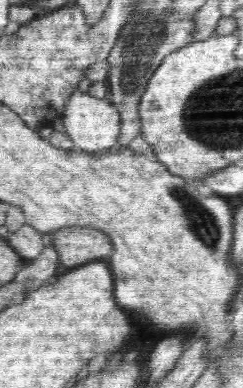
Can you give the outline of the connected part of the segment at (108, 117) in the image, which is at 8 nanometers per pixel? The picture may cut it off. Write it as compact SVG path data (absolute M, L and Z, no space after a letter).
M74 90L75 94L69 96L65 103L65 110L61 116L66 133L73 140L75 150L86 153L100 153L111 149L121 134L121 119L117 107L109 101L109 98L93 98L88 92Z

